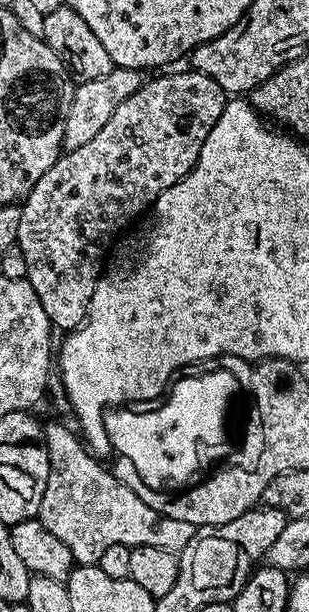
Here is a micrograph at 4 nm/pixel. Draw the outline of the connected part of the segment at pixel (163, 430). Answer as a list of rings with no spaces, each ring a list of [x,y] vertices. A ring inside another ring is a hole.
[[[216,368],[214,372],[200,372],[195,380],[182,382],[175,391],[169,391],[165,397],[164,406],[148,408],[142,412],[134,412],[135,409],[115,406],[107,409],[104,426],[108,434],[110,447],[126,460],[128,460],[135,472],[149,489],[155,490],[162,482],[168,480],[168,484],[184,482],[190,472],[194,470],[194,448],[200,442],[216,442],[219,445],[225,443],[226,438],[226,412],[228,402],[234,392],[239,391],[238,380],[229,369]]]

